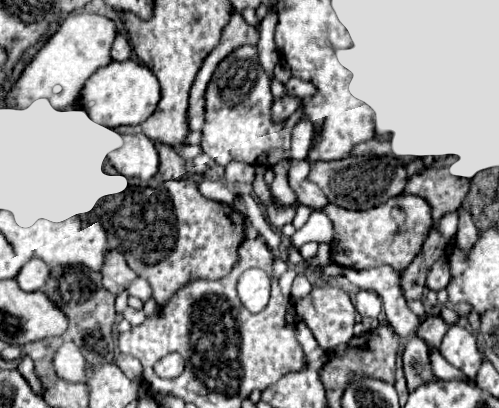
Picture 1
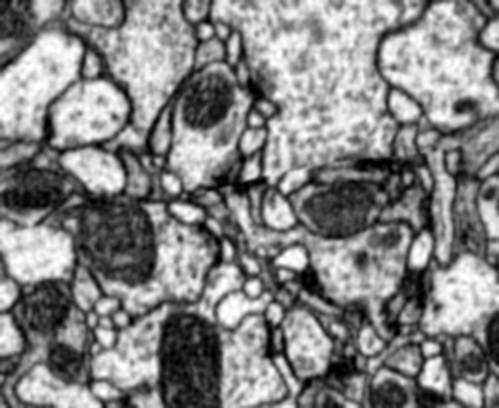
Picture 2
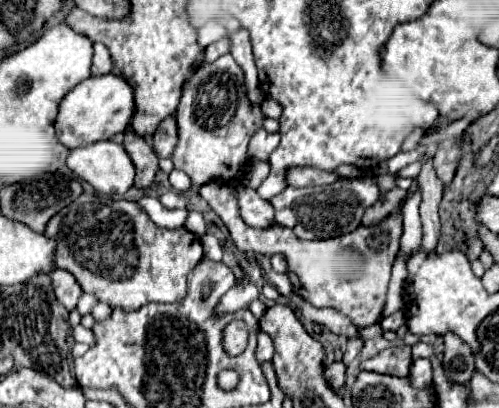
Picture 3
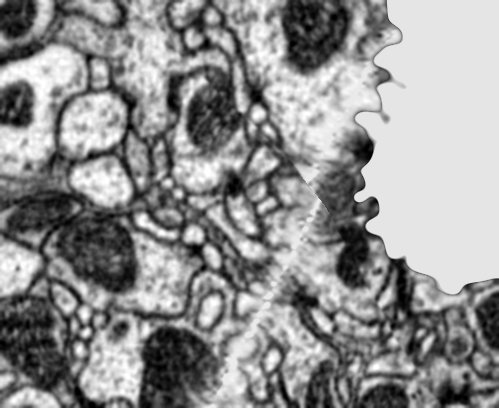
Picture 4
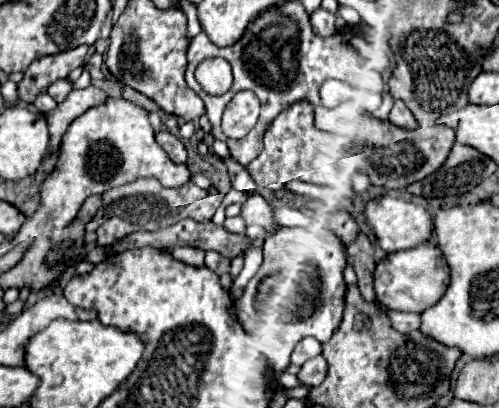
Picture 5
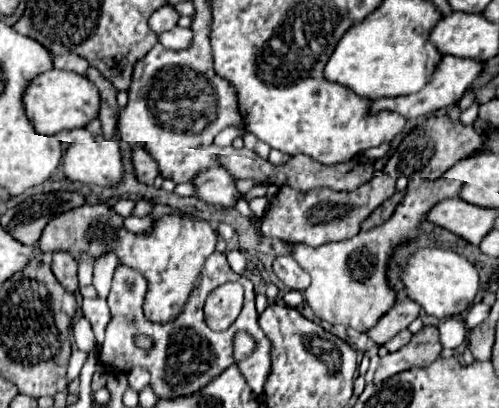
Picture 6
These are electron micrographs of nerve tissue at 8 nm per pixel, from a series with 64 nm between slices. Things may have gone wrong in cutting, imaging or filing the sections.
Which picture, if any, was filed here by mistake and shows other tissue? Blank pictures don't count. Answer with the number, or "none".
none

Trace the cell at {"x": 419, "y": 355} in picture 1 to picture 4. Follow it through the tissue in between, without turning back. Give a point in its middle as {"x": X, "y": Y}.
{"x": 386, "y": 407}

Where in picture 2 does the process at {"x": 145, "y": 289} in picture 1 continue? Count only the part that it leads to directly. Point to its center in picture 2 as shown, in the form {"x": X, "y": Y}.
{"x": 106, "y": 308}

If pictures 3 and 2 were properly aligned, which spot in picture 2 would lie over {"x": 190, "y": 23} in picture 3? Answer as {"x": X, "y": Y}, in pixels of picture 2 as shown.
{"x": 177, "y": 25}

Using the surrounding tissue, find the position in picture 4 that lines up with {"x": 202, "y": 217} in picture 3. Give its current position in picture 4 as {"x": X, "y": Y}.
{"x": 205, "y": 232}

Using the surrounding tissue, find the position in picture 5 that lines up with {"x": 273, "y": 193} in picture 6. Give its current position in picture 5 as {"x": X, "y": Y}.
{"x": 219, "y": 220}

